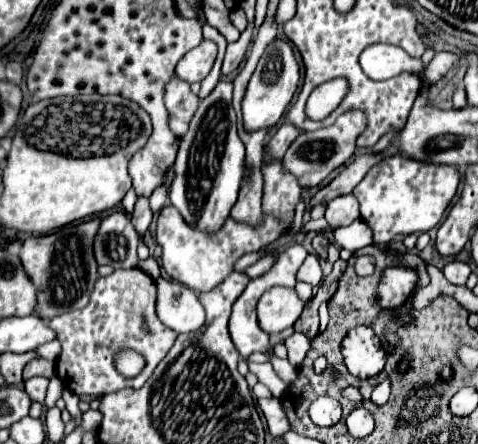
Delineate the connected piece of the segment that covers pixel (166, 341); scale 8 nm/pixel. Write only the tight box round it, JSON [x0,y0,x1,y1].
[49,268,177,396]

